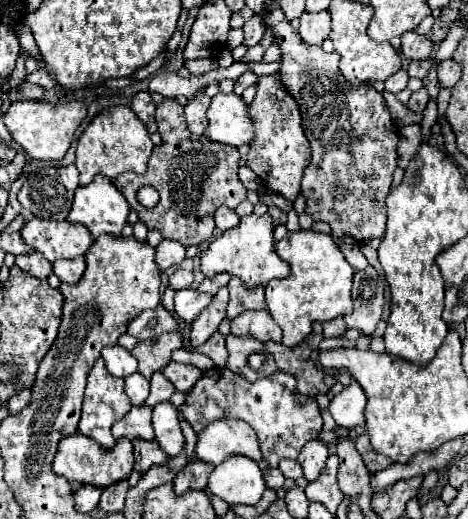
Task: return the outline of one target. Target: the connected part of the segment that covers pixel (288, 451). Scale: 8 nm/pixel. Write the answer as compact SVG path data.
M211 369L203 373L191 393L187 393L181 415L195 433L201 433L211 421L223 417L249 423L259 437L259 445L269 467L277 467L285 457L297 459L299 449L303 449L307 441L317 439L323 429L323 419L315 398L299 395L295 389L295 377L283 371L275 371L271 377L249 383L245 377L239 377L229 369Z

